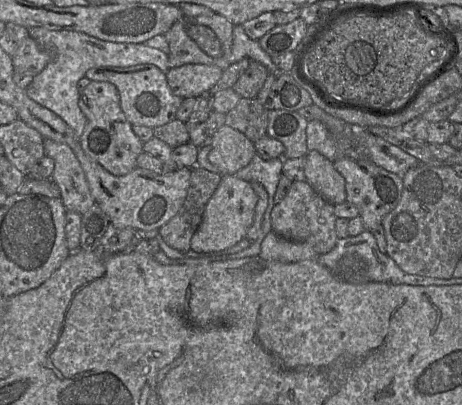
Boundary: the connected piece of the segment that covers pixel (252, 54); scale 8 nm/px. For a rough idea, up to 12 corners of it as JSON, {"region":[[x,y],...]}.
{"region":[[242,25],[233,27],[230,65],[243,58],[280,71]]}

